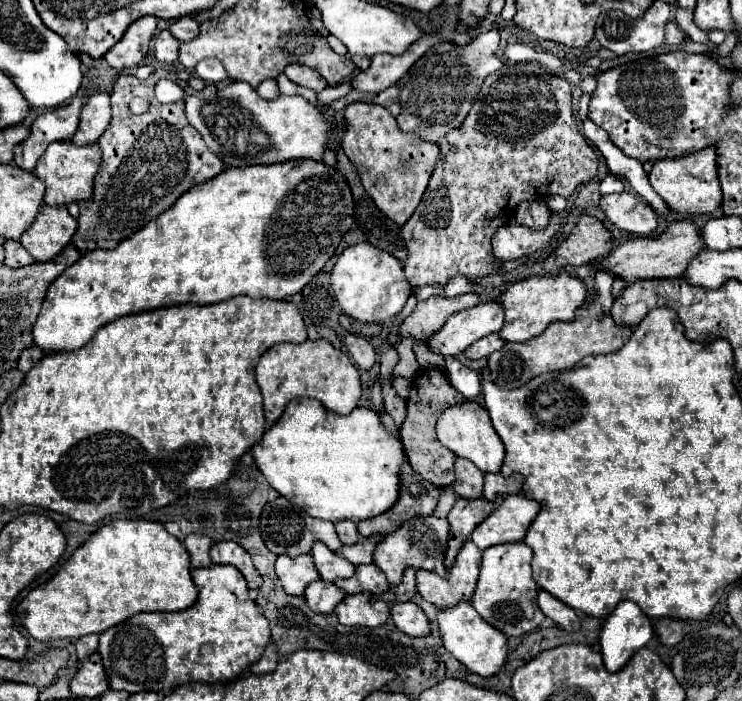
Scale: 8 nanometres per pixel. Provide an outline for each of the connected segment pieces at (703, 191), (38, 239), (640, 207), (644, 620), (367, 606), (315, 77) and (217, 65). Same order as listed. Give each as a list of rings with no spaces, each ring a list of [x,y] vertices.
[[[705,148],[673,160],[657,160],[649,172],[649,182],[655,192],[669,204],[669,208],[679,214],[711,214],[721,204],[713,148]]]
[[[43,206],[33,226],[19,238],[19,242],[37,262],[47,262],[69,244],[75,230],[77,220],[65,206]]]
[[[621,192],[601,198],[601,210],[621,230],[647,236],[657,228],[657,216],[653,208],[637,194]]]
[[[621,600],[607,616],[601,634],[599,650],[609,672],[621,670],[629,658],[653,638],[649,618],[631,600]]]
[[[369,592],[345,596],[335,608],[339,622],[345,626],[369,626],[377,628],[389,620],[389,604],[383,600],[371,600]]]
[[[301,64],[287,66],[285,68],[285,74],[287,74],[287,78],[291,82],[295,82],[299,86],[307,86],[307,88],[311,88],[315,92],[321,92],[327,86],[327,82],[321,78],[321,74],[317,74],[317,70],[307,68],[307,66],[301,66]]]
[[[205,58],[205,60],[201,60],[197,64],[195,72],[197,72],[199,78],[203,78],[209,84],[217,84],[217,82],[223,82],[225,78],[229,78],[225,68],[223,68],[223,64],[217,58]]]

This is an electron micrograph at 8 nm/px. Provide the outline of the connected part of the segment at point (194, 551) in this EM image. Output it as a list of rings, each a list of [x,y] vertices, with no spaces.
[[[191,534],[185,538],[185,548],[191,554],[191,566],[193,568],[207,568],[211,566],[211,558],[209,558],[209,548],[211,548],[211,540],[203,534]]]

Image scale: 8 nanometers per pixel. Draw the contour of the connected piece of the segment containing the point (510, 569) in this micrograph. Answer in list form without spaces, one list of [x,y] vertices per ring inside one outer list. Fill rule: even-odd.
[[[525,542],[517,544],[497,544],[483,550],[483,564],[475,594],[471,598],[473,608],[491,626],[501,630],[505,636],[523,636],[539,628],[545,620],[537,606],[537,584],[531,578],[531,558],[533,552]],[[539,612],[539,620],[533,620]]]

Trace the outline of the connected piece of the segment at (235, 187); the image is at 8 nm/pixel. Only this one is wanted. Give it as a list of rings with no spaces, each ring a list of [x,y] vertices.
[[[289,160],[283,164],[271,164],[271,166],[245,166],[245,168],[227,168],[223,170],[219,176],[211,178],[209,182],[195,186],[193,190],[187,190],[165,214],[159,214],[153,222],[149,222],[149,226],[143,226],[137,234],[125,238],[123,242],[119,242],[117,248],[113,250],[93,250],[85,256],[81,256],[73,266],[69,266],[69,270],[65,270],[65,274],[61,274],[61,278],[57,278],[47,292],[47,298],[41,306],[41,314],[37,316],[37,322],[33,324],[33,344],[41,346],[41,350],[45,352],[73,352],[79,350],[81,346],[85,346],[95,332],[121,318],[121,316],[129,316],[129,314],[139,314],[139,312],[149,312],[155,308],[169,308],[169,306],[177,306],[177,304],[217,304],[223,300],[229,300],[233,296],[251,296],[251,298],[269,298],[269,300],[287,300],[293,294],[297,294],[317,272],[321,272],[321,268],[325,266],[325,262],[335,254],[335,248],[339,246],[339,242],[343,240],[345,232],[351,228],[353,224],[353,198],[351,198],[351,190],[345,182],[345,178],[331,166],[323,164],[323,162],[313,162],[313,160]]]

